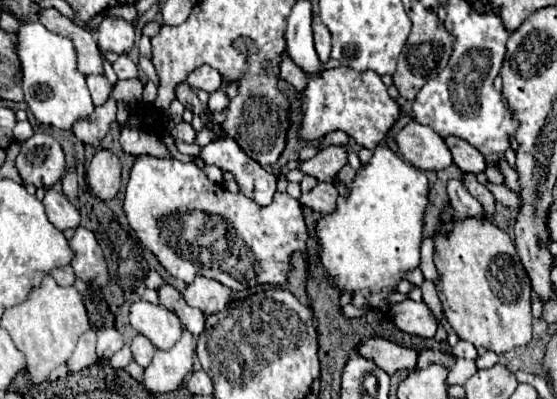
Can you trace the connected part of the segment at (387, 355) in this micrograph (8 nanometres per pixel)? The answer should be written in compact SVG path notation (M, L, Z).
M371 338L361 346L359 354L365 356L365 358L371 358L385 372L393 374L393 372L397 372L401 368L413 370L415 362L417 362L417 356L419 356L419 350L409 352L409 348L403 348L403 346L393 344L389 340Z

